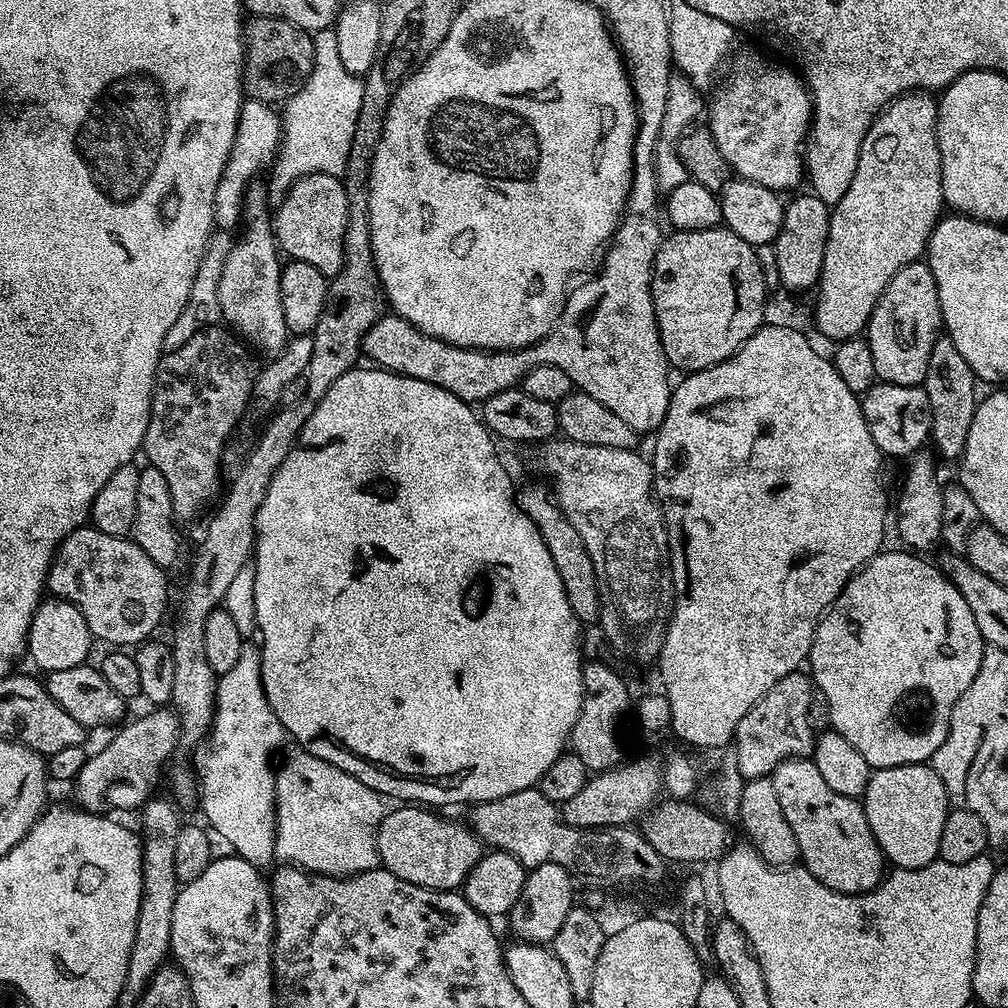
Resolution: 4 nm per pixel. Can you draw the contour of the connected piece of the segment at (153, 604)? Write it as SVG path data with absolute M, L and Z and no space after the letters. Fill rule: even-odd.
M81 526L75 528L57 548L48 570L46 588L53 597L69 600L82 610L82 618L86 618L86 626L97 641L105 640L108 646L139 646L153 635L151 632L164 616L164 607L168 604L168 580L164 574L165 569L132 538L102 534L97 528Z

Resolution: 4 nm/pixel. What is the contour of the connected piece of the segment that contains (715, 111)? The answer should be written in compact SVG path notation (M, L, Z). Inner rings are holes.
M744 52L736 61L731 61L732 69L728 72L728 77L724 80L724 88L720 88L716 92L716 101L712 105L710 103L706 108L706 118L708 114L708 121L706 121L706 127L710 135L714 138L714 142L718 146L718 150L722 150L722 158L726 158L729 169L739 179L749 180L750 182L758 182L758 186L766 186L771 192L777 194L784 194L787 188L796 188L806 176L806 169L804 167L804 154L803 151L806 147L806 141L808 139L808 133L810 131L810 125L812 122L812 98L808 94L808 89L801 77L797 75L791 67L779 68L776 64L771 64L768 60L763 60L756 52Z

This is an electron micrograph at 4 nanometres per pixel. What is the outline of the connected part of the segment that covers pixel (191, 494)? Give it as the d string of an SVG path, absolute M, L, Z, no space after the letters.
M209 326L196 332L190 342L178 346L172 352L164 352L156 367L150 422L146 426L142 452L148 455L147 463L160 470L166 478L170 486L173 514L181 521L190 519L211 498L220 480L220 455L224 452L224 443L231 438L248 403L253 403L258 368L252 365L248 355L249 349L227 327Z

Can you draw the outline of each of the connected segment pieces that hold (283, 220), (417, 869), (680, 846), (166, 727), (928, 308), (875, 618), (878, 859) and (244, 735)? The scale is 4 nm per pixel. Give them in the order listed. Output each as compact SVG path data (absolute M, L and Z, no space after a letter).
M319 172L298 178L283 202L274 208L274 231L279 251L293 260L310 262L310 266L323 276L337 276L344 265L347 197L344 181L339 176Z
M396 806L382 818L376 835L380 864L390 874L414 886L435 892L451 892L463 885L464 879L480 861L482 845L467 823L435 816L424 806Z
M668 798L657 803L651 813L643 817L643 836L665 861L677 860L680 864L693 866L710 859L719 860L728 851L730 841L728 841L728 828L724 825L727 823L707 807L697 804Z
M156 706L150 711L153 712L148 712L137 720L129 719L119 729L121 732L101 752L93 751L89 755L74 781L75 803L84 811L112 814L117 808L124 812L127 808L139 809L149 799L153 791L151 788L160 776L160 767L167 762L176 743L181 743L182 740L180 717L171 707Z
M923 259L903 264L890 278L868 319L866 339L874 354L874 370L883 383L898 386L920 386L926 378L930 350L941 335L940 303L934 274Z
M899 550L900 552L877 552L873 560L868 561L856 575L851 576L848 585L838 594L835 602L828 607L824 617L818 622L816 633L812 639L812 651L809 652L807 663L812 664L810 679L815 687L823 694L828 703L828 713L832 719L831 727L866 762L872 769L889 768L890 766L906 766L907 764L923 764L931 761L932 755L942 746L942 742L948 733L950 726L950 714L958 702L958 698L974 682L974 674L978 674L978 666L982 666L982 654L985 650L984 639L978 630L978 622L974 622L974 614L970 614L970 606L966 606L966 598L956 589L951 580L940 571L935 563L932 564L923 555L911 550Z
M810 758L782 761L772 772L770 779L774 782L774 791L778 793L782 814L786 814L786 822L790 822L794 838L798 838L803 867L807 868L810 874L814 874L818 882L830 886L830 890L846 894L869 892L880 887L880 881L886 875L884 852L870 830L870 822L866 822L864 806L859 799L846 798L846 794L837 794L836 791L830 790L830 785L822 779L822 774L818 774L818 766L814 766Z
M246 642L242 646L242 650L238 653L238 662L234 662L232 669L226 674L220 676L216 682L216 712L212 716L212 727L208 729L203 740L195 745L196 748L196 768L194 767L194 775L198 785L198 808L204 811L207 827L218 830L228 839L233 853L240 856L246 862L250 862L256 868L267 869L268 863L276 860L276 774L277 769L272 768L272 755L276 752L276 747L286 740L286 733L282 722L278 722L278 718L274 714L274 710L268 705L268 699L264 693L262 686L262 678L260 677L260 646L256 642Z

